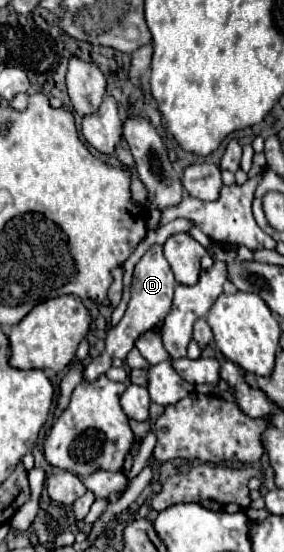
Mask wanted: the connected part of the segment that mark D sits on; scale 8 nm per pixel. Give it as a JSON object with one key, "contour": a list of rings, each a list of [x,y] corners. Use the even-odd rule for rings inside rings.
{"contour":[[[154,244],[152,248],[146,250],[146,254],[140,258],[140,262],[134,268],[132,274],[132,284],[130,284],[130,302],[126,308],[124,318],[120,320],[120,324],[116,328],[112,328],[108,332],[105,339],[105,349],[96,358],[92,358],[86,366],[84,378],[86,380],[94,380],[100,374],[104,374],[108,368],[112,366],[112,356],[125,360],[127,354],[134,348],[136,338],[140,338],[140,334],[144,334],[146,330],[152,328],[160,328],[164,324],[164,318],[172,306],[172,296],[174,296],[174,274],[170,270],[170,264],[166,262],[164,254],[162,254],[162,246]]]}

